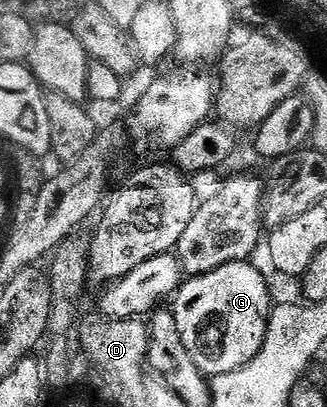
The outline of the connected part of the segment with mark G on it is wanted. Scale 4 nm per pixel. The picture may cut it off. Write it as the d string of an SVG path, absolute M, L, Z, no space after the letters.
M237 260L203 276L189 277L172 297L174 303L172 311L180 338L188 354L191 355L192 362L206 378L240 370L240 366L252 362L252 358L260 354L260 346L264 346L272 301L270 301L270 288L266 285L261 270L253 268L252 265L253 263Z

